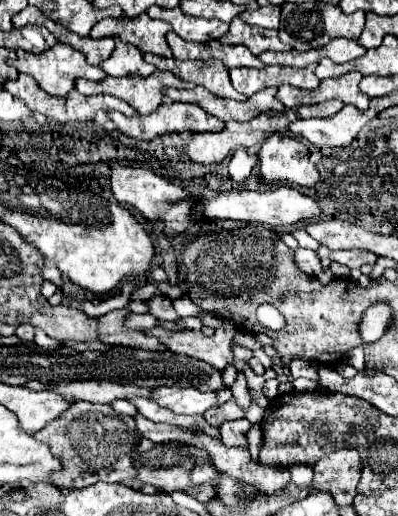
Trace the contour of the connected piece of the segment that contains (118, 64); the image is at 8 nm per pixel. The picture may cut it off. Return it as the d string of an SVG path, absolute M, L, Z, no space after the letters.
M115 39L115 51L109 59L105 59L99 65L107 75L113 77L123 77L123 75L139 75L147 77L155 71L155 65L145 63L143 53L129 43L123 43L121 39Z

